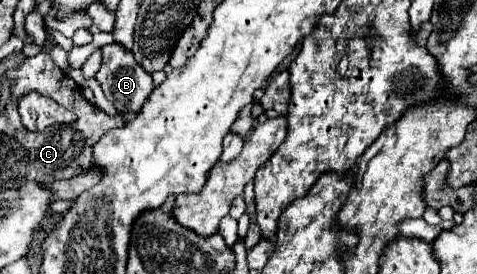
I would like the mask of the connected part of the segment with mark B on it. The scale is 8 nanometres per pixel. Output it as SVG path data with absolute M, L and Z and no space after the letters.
M111 42L111 44L107 44L107 46L101 48L101 54L103 54L103 62L101 62L101 68L95 74L95 78L99 80L99 84L101 84L107 100L113 102L119 112L137 112L137 110L141 110L141 106L145 104L145 100L153 92L151 74L145 72L143 68L139 68L139 64L135 64L133 54L127 52L121 44Z

